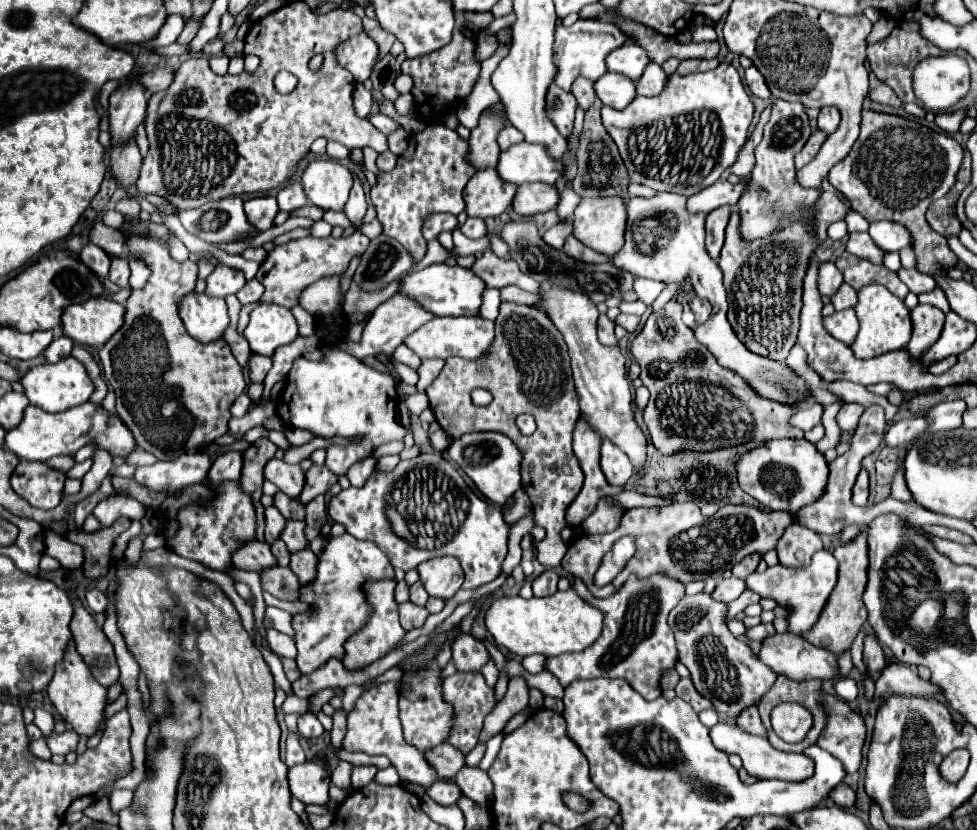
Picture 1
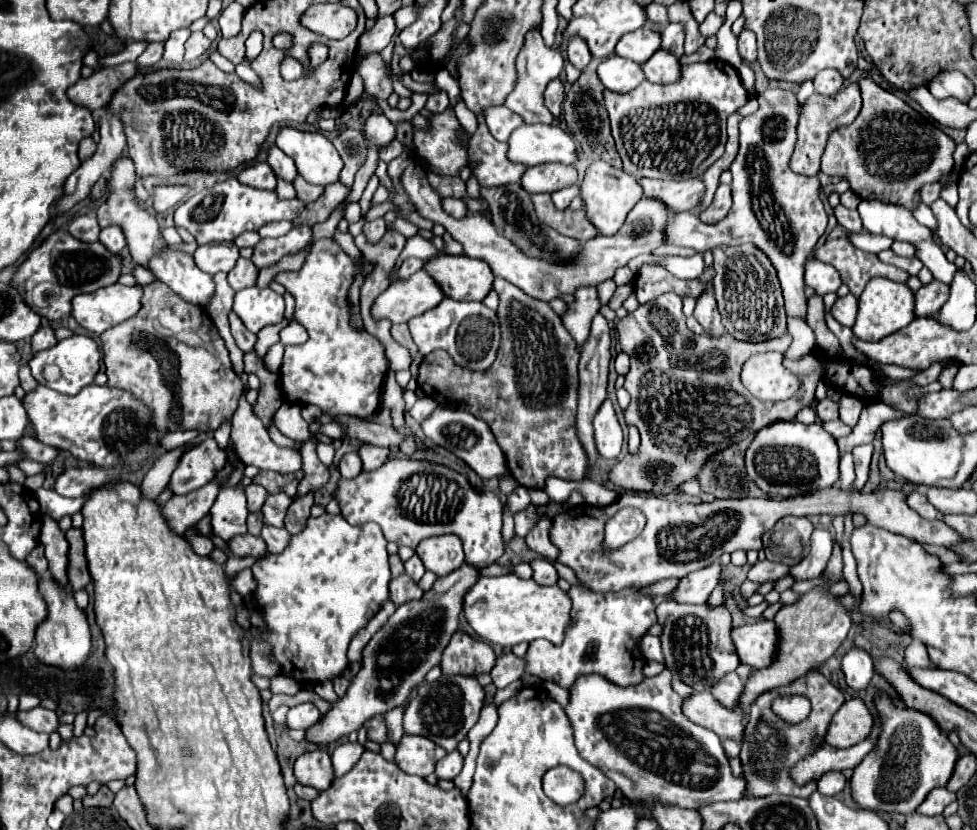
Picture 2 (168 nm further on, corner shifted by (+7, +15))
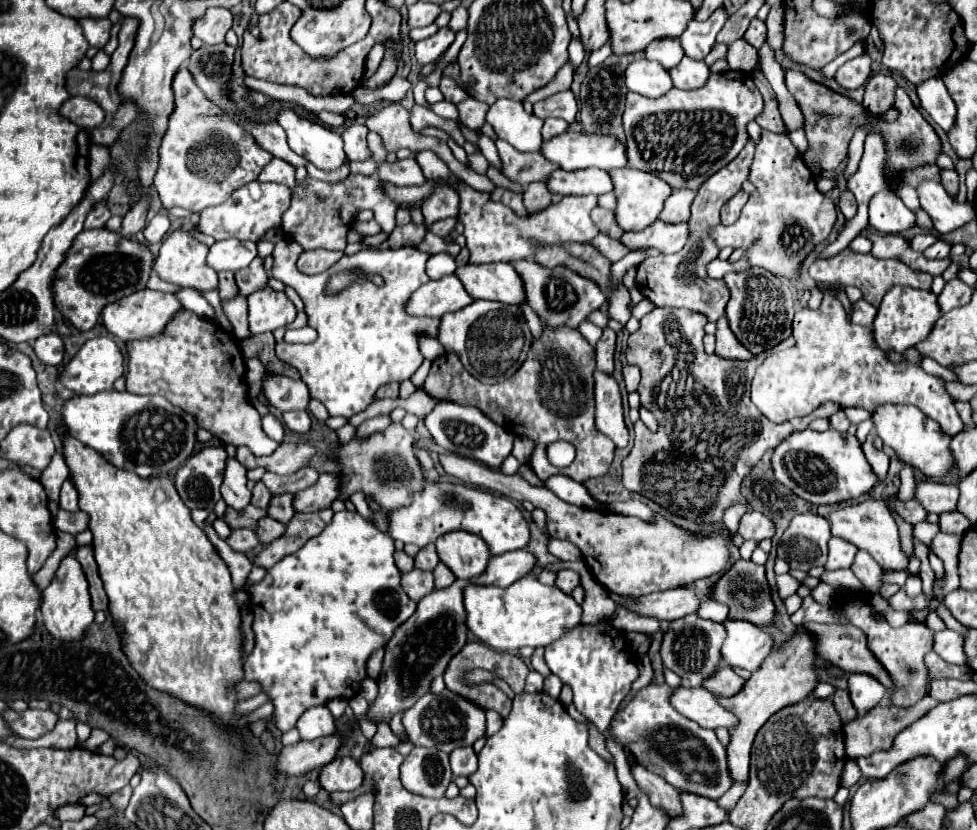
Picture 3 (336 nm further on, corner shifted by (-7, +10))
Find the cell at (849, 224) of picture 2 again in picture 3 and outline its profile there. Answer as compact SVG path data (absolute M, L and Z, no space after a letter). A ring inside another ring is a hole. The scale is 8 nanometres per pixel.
M844 188L844 190L840 192L840 202L838 202L838 206L840 206L840 212L842 212L846 218L852 218L852 216L856 214L856 198L854 198L854 194Z

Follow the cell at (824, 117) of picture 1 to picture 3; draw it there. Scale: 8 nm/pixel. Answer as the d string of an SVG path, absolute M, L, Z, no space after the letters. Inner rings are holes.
M868 52L860 54L854 60L848 60L836 72L838 84L844 88L860 88L870 76L870 64L872 64L872 58Z

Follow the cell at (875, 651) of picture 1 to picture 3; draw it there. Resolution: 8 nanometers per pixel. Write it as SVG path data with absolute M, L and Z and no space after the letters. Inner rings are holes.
M850 674L848 692L850 692L850 700L854 708L858 710L858 714L866 714L868 710L880 704L886 690L876 678L868 674Z

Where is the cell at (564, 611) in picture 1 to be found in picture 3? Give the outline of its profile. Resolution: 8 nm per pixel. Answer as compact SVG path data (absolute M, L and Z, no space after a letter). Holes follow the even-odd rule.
M526 576L508 588L468 584L464 588L466 628L486 646L504 652L518 652L522 646L548 646L558 640L568 628L580 624L582 608L572 596L556 586L538 582L536 576Z

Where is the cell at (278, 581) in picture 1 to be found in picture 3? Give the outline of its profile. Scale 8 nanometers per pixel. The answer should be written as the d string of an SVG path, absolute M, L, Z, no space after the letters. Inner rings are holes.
M234 528L234 530L230 532L230 536L226 538L226 542L228 542L228 546L230 546L232 550L236 550L236 552L248 552L248 550L252 550L254 546L260 544L260 540L256 538L256 534L254 534L252 530L244 530L244 528Z

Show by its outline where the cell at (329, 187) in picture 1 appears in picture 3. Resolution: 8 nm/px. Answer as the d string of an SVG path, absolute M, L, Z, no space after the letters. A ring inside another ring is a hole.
M290 106L282 108L276 120L284 128L290 148L318 168L336 170L346 162L340 134L318 122L298 116Z

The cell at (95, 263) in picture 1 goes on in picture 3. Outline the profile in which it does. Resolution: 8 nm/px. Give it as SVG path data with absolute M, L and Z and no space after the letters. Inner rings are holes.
M96 202L96 206L90 210L90 214L86 216L84 228L102 228L106 224L106 220L110 218L110 210L106 208L106 202Z

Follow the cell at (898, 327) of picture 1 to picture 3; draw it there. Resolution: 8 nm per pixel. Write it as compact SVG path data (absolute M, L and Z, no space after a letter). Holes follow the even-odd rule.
M894 286L882 300L878 308L878 316L874 320L874 338L882 350L904 352L910 346L922 342L930 332L936 320L940 318L940 306L934 292L924 292L908 286Z

